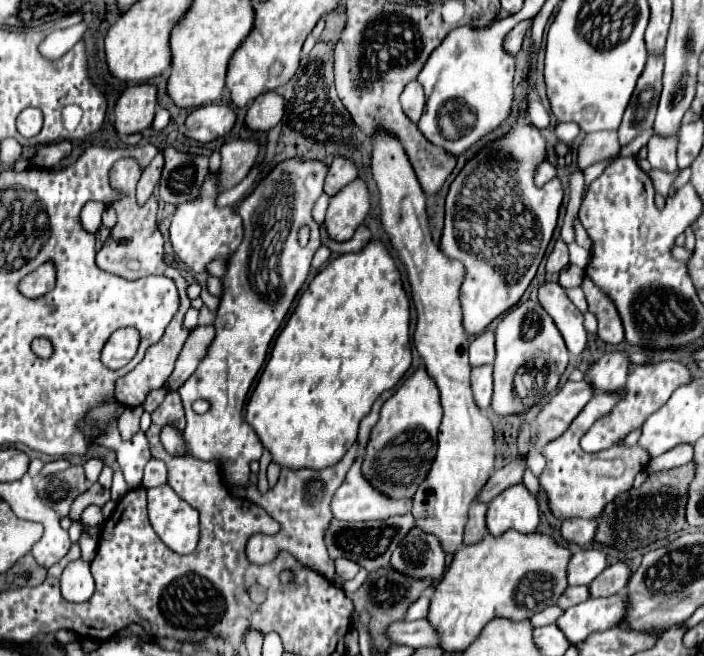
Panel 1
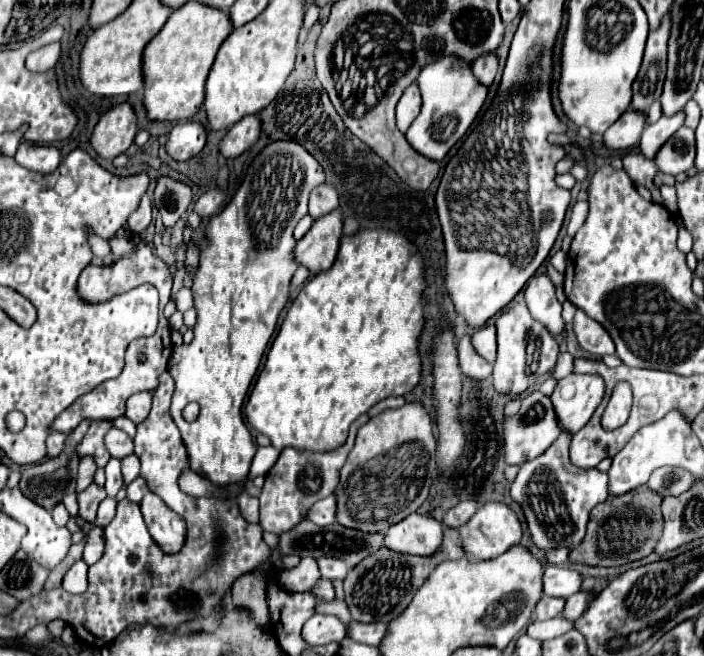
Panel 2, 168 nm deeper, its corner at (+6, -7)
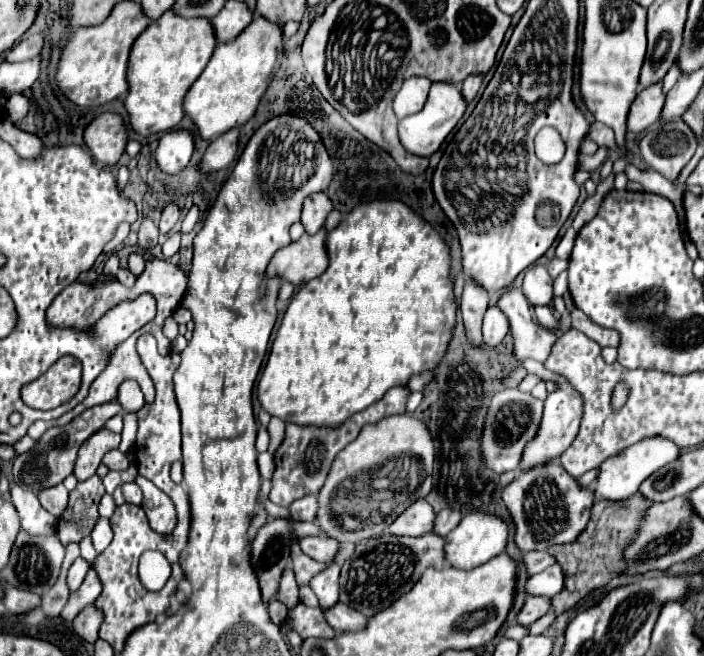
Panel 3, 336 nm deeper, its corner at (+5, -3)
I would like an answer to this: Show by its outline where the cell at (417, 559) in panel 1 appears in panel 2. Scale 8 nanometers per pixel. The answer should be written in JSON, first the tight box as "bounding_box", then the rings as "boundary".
{"bounding_box":[385,513,443,555],"boundary":[[[413,513],[389,527],[385,533],[385,547],[397,549],[399,553],[413,555],[433,555],[443,537],[443,525],[427,515]]]}

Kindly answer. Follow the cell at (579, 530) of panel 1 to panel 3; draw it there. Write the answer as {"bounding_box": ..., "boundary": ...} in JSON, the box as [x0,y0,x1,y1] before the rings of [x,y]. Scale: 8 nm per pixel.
{"bounding_box":[524,551,556,575],"boundary":[[[530,551],[530,553],[524,553],[524,563],[528,567],[528,573],[534,575],[534,573],[540,573],[546,567],[554,565],[556,561],[548,551]]]}

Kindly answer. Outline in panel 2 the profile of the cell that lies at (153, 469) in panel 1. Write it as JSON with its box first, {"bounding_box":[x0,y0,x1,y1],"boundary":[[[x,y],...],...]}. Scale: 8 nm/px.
{"bounding_box":[127,477,147,503],"boundary":[[[137,477],[135,481],[131,481],[127,485],[127,499],[133,503],[141,503],[145,493],[147,493],[147,485],[145,485],[145,479],[141,479],[141,477]]]}

